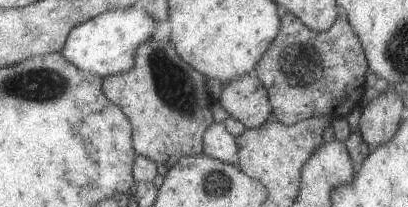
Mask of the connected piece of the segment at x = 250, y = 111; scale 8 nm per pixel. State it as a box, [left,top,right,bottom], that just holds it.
[218,73,273,129]

